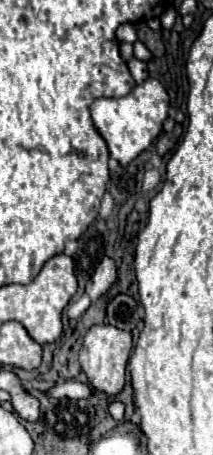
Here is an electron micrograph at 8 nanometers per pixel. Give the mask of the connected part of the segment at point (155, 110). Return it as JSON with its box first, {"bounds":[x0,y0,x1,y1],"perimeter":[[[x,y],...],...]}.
{"bounds":[90,78,168,166],"perimeter":[[[148,78],[122,98],[100,98],[90,106],[94,128],[108,144],[110,156],[122,166],[130,164],[140,152],[144,152],[162,132],[162,122],[168,116],[168,92],[156,80]]]}

